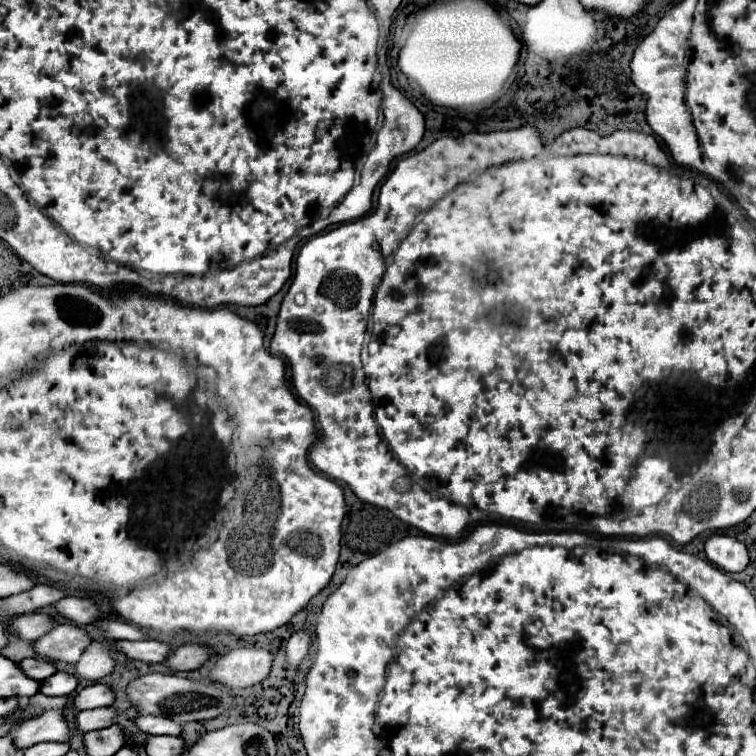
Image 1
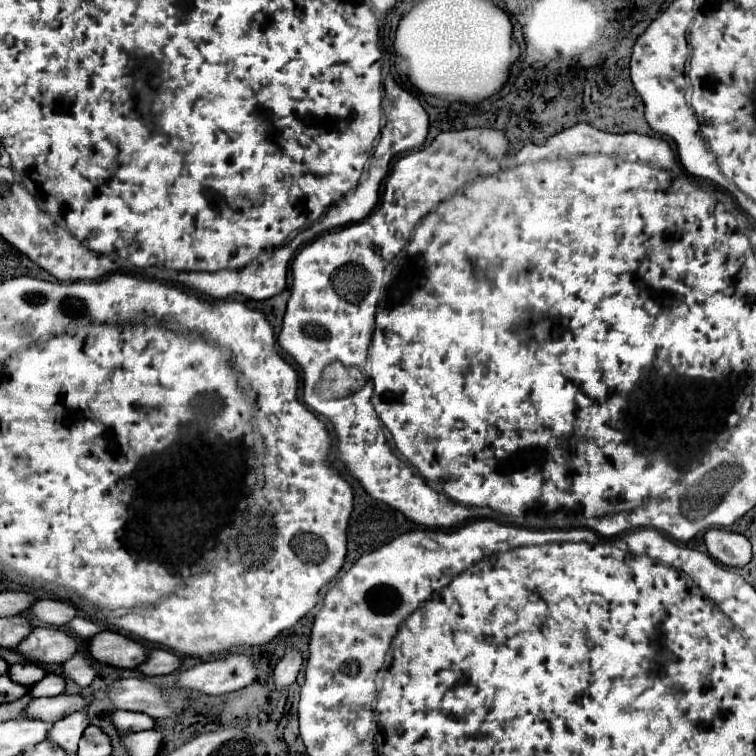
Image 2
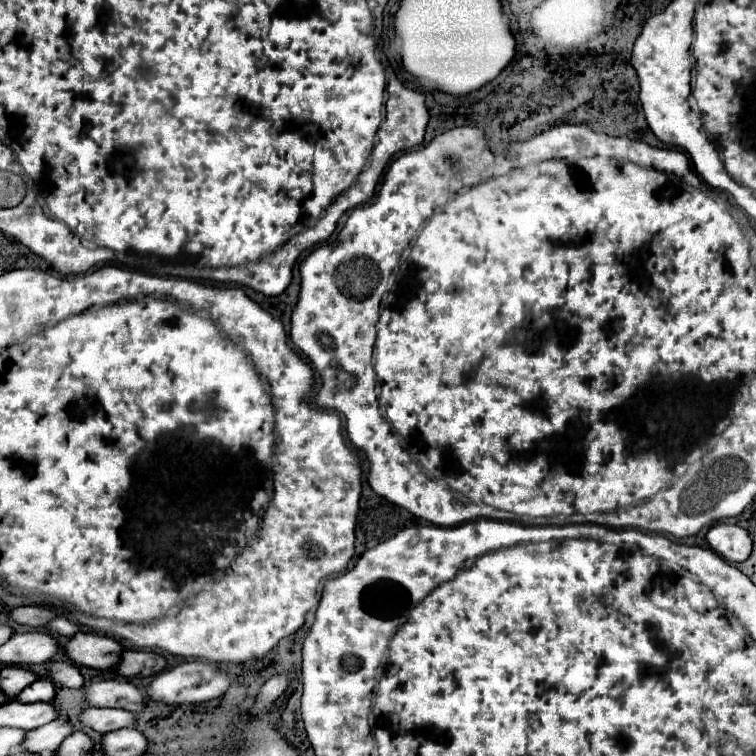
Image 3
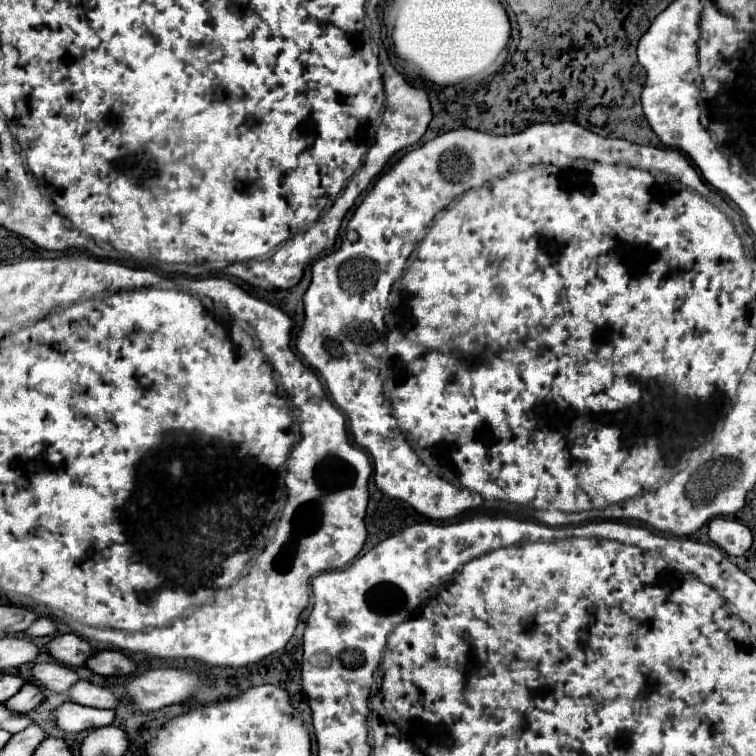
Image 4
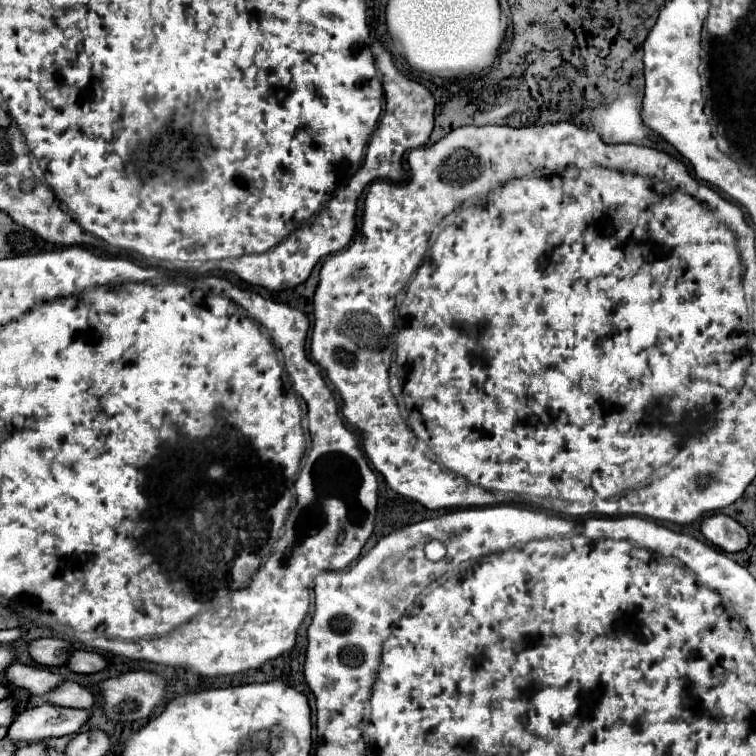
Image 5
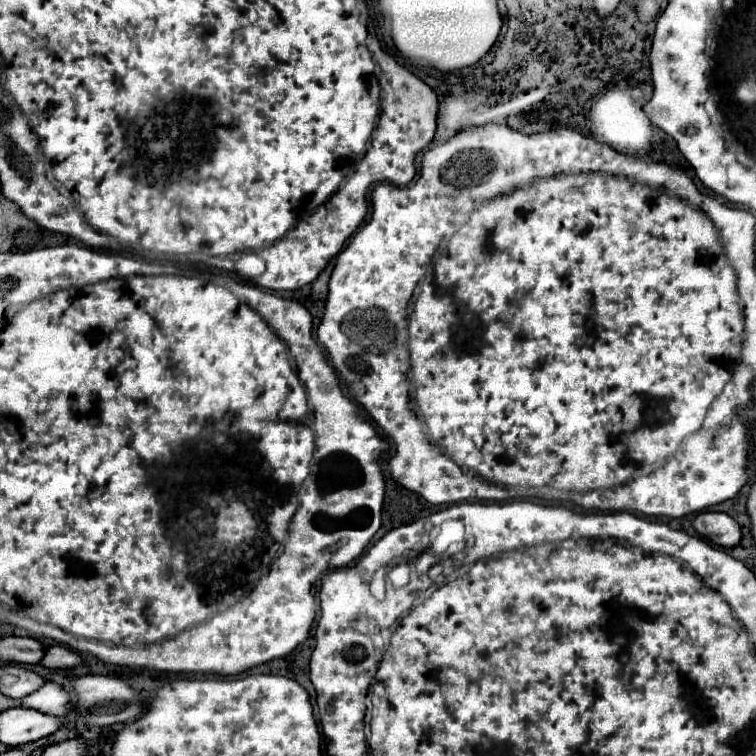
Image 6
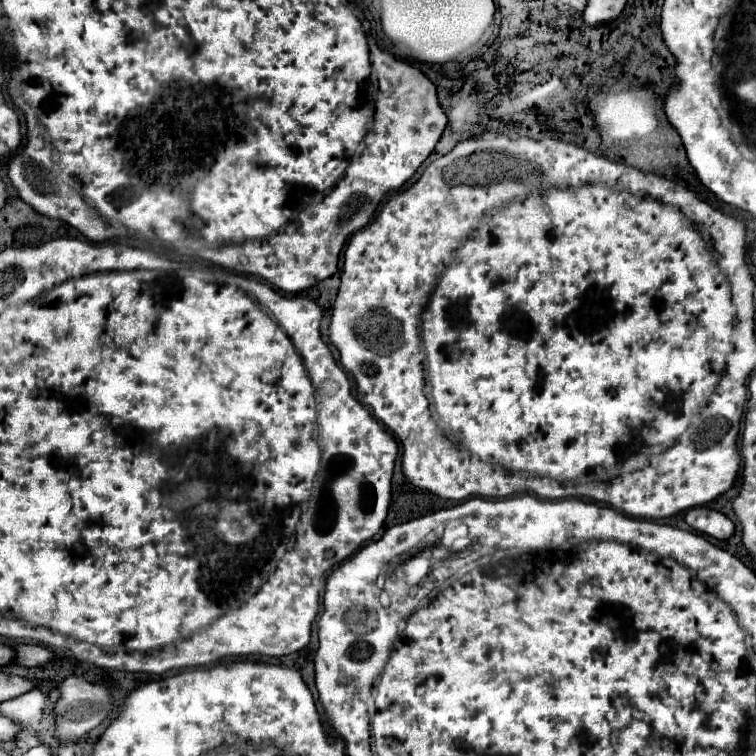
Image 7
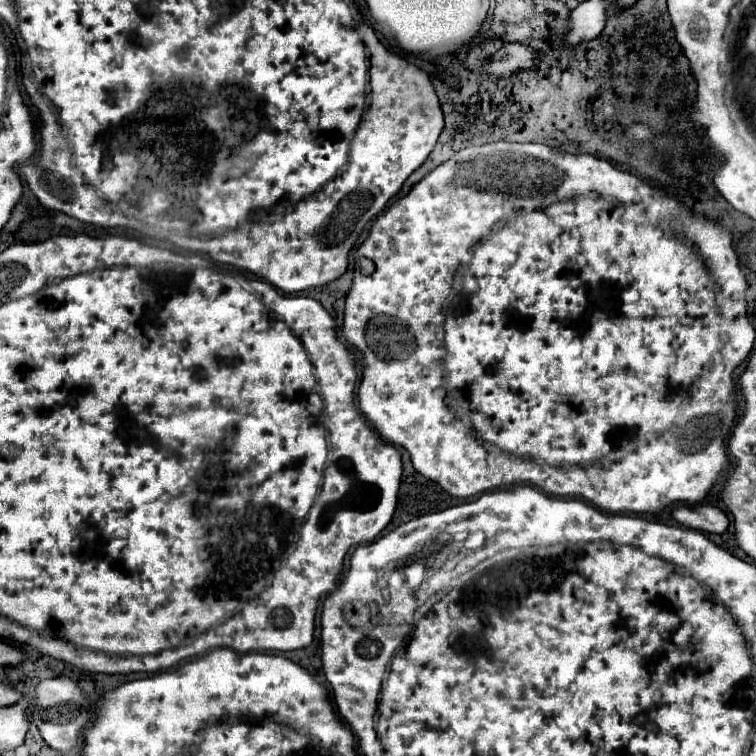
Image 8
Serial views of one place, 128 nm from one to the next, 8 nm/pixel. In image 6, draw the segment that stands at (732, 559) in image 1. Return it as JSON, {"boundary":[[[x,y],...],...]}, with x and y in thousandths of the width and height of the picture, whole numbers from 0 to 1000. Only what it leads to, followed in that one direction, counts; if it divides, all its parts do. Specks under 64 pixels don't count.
{"boundary":[[[929,677],[918,685],[915,696],[926,709],[937,712],[947,722],[966,725],[974,722],[981,712],[976,690],[958,677]]]}

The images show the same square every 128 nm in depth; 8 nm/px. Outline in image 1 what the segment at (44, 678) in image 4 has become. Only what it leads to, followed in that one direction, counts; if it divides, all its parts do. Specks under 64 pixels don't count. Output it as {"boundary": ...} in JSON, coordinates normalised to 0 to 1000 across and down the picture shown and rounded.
{"boundary":[[[122,849],[111,862],[108,870],[101,878],[101,892],[103,897],[127,902],[138,894],[143,894],[151,886],[151,870],[146,868],[143,852]]]}

